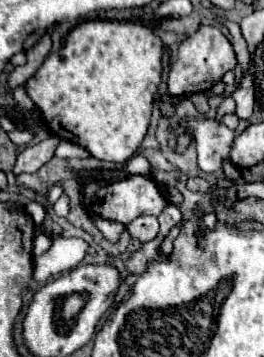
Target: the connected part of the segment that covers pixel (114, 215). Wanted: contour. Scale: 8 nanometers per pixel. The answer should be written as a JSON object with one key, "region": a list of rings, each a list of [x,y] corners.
{"region":[[[132,175],[114,185],[110,183],[100,187],[100,191],[96,193],[94,213],[104,219],[128,225],[140,215],[158,217],[166,205],[168,201],[152,179]]]}

